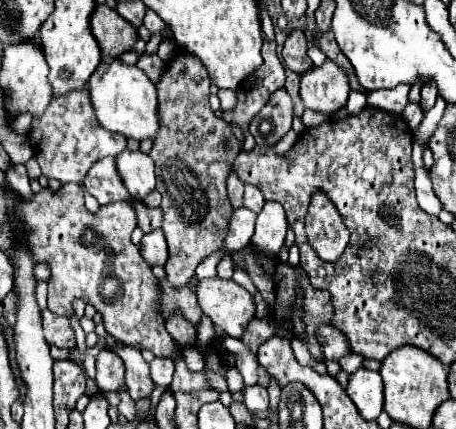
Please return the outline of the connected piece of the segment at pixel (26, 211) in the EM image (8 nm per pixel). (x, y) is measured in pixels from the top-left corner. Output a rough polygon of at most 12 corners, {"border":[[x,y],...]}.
{"border":[[81,185],[23,199],[51,267],[47,303],[83,299],[123,345],[185,365],[131,201],[89,213]]}

